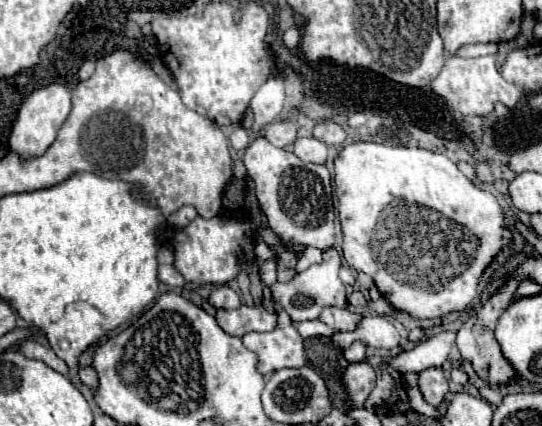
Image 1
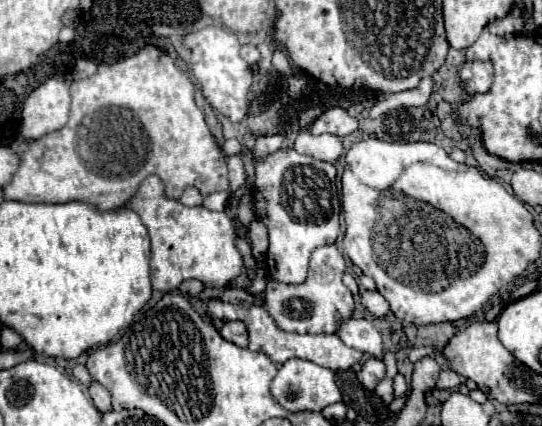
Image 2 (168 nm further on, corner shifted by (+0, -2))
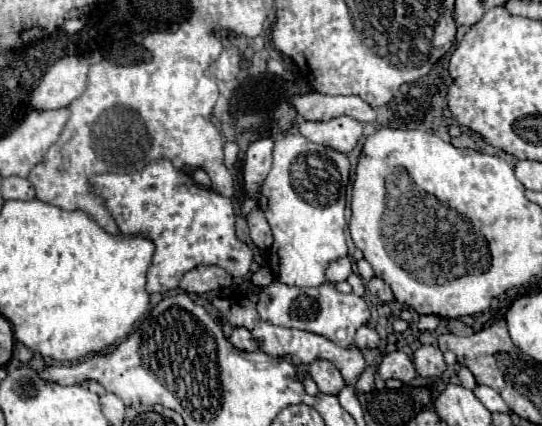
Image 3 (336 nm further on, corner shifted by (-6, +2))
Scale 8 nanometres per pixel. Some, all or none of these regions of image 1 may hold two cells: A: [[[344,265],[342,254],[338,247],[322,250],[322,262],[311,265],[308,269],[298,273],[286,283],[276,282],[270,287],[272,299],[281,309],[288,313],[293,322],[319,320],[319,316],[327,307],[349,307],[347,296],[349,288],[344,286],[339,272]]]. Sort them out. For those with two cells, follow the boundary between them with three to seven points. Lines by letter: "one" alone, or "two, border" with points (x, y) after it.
A: one

